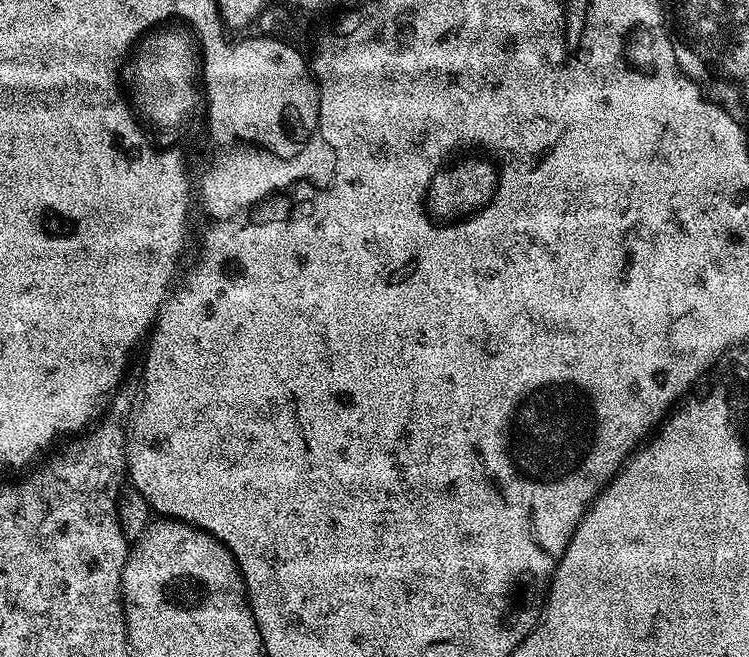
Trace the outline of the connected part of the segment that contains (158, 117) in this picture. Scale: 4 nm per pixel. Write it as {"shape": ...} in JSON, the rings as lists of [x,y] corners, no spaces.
{"shape":[[[187,20],[153,22],[147,30],[130,46],[122,66],[118,66],[118,88],[122,90],[126,106],[135,113],[142,134],[146,134],[154,150],[174,150],[182,154],[185,163],[196,166],[196,152],[209,152],[214,141],[210,135],[210,120],[213,107],[209,89],[209,56],[202,30]]]}

